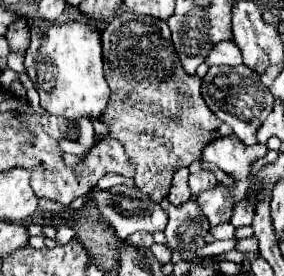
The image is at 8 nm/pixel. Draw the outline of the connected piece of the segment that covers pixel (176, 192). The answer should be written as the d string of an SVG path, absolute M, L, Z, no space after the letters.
M180 167L176 173L174 173L174 179L172 179L172 187L170 187L170 193L168 193L168 201L172 205L180 205L184 203L184 199L188 199L190 195L190 187L188 187L188 169L186 167Z

